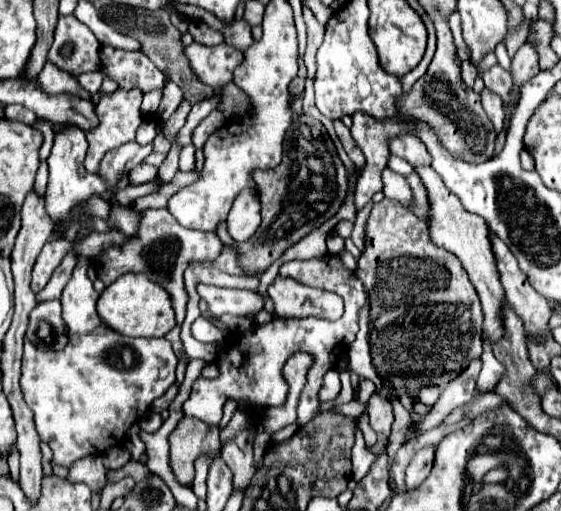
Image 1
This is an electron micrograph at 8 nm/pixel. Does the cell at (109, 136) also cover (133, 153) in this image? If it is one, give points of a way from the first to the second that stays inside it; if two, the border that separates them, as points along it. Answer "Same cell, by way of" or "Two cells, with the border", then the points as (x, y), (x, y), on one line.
Two cells, with the border (98, 174), (103, 157), (109, 151), (111, 151), (111, 149), (116, 149), (118, 146), (124, 145), (129, 141), (135, 140)

